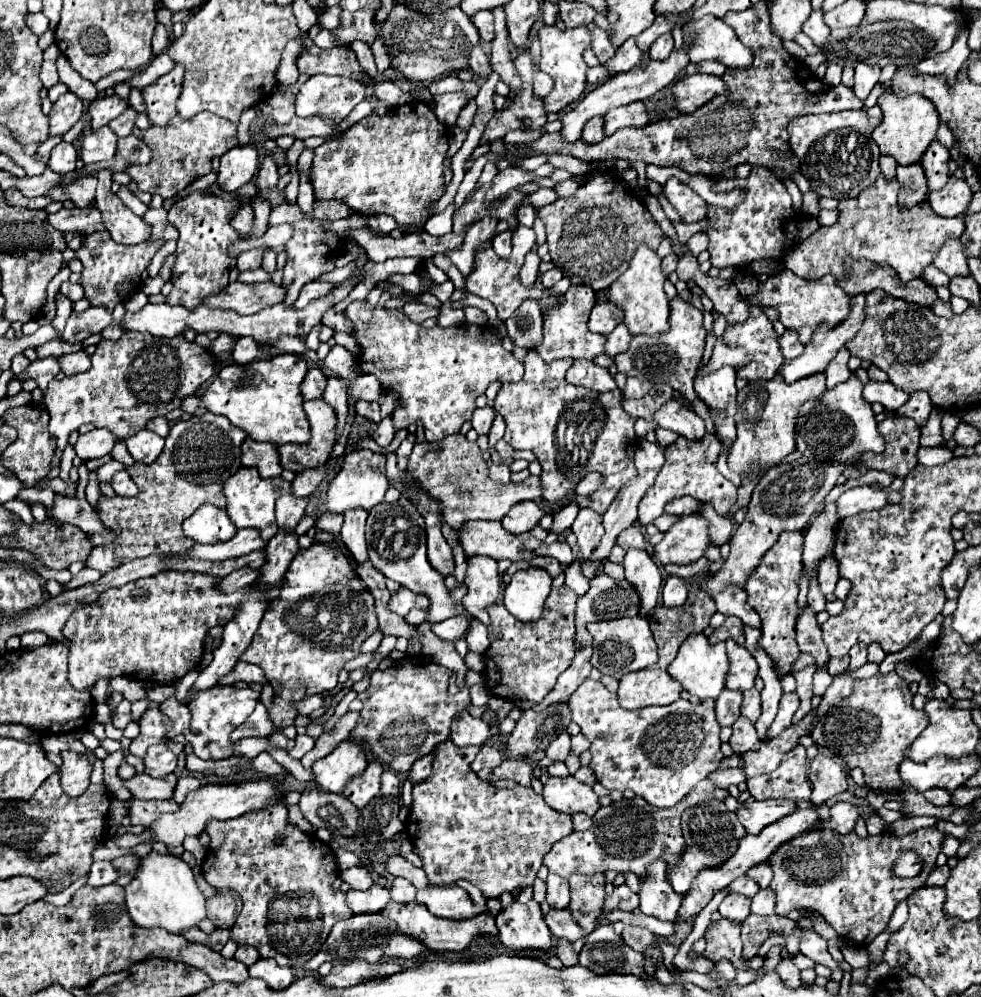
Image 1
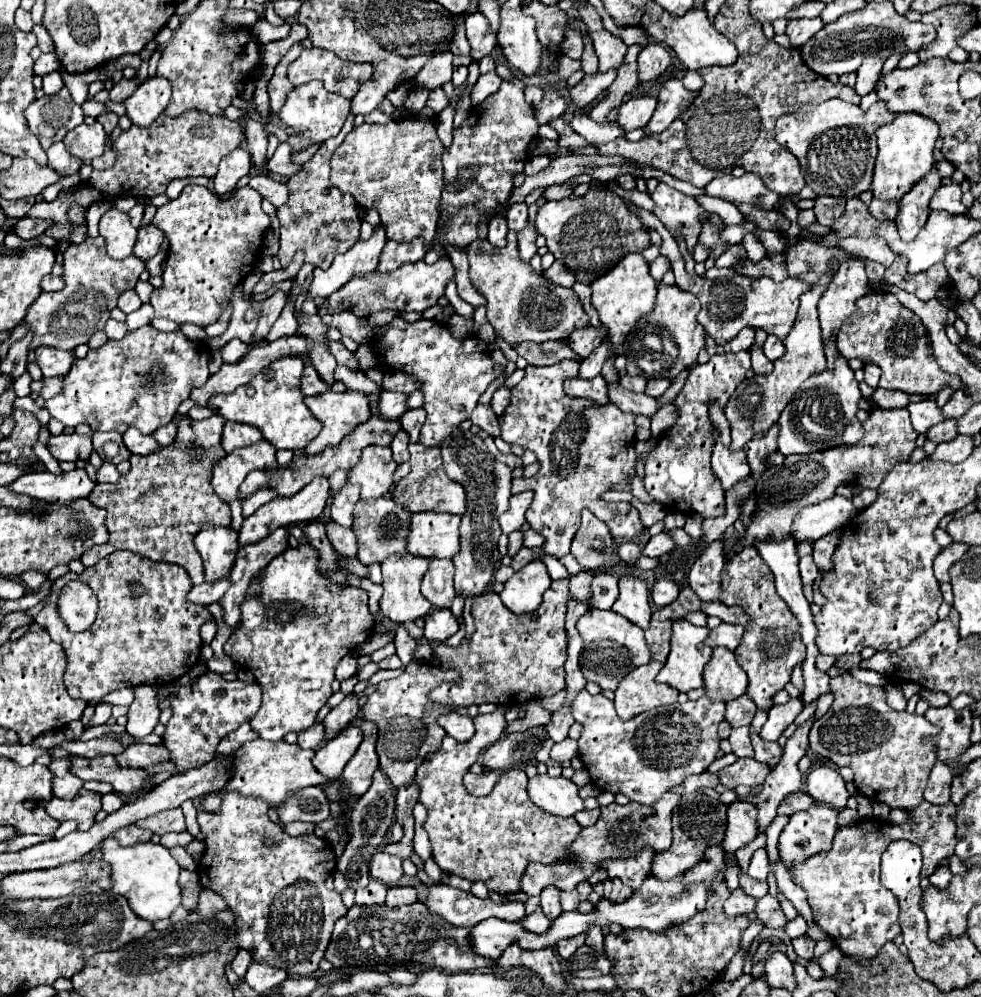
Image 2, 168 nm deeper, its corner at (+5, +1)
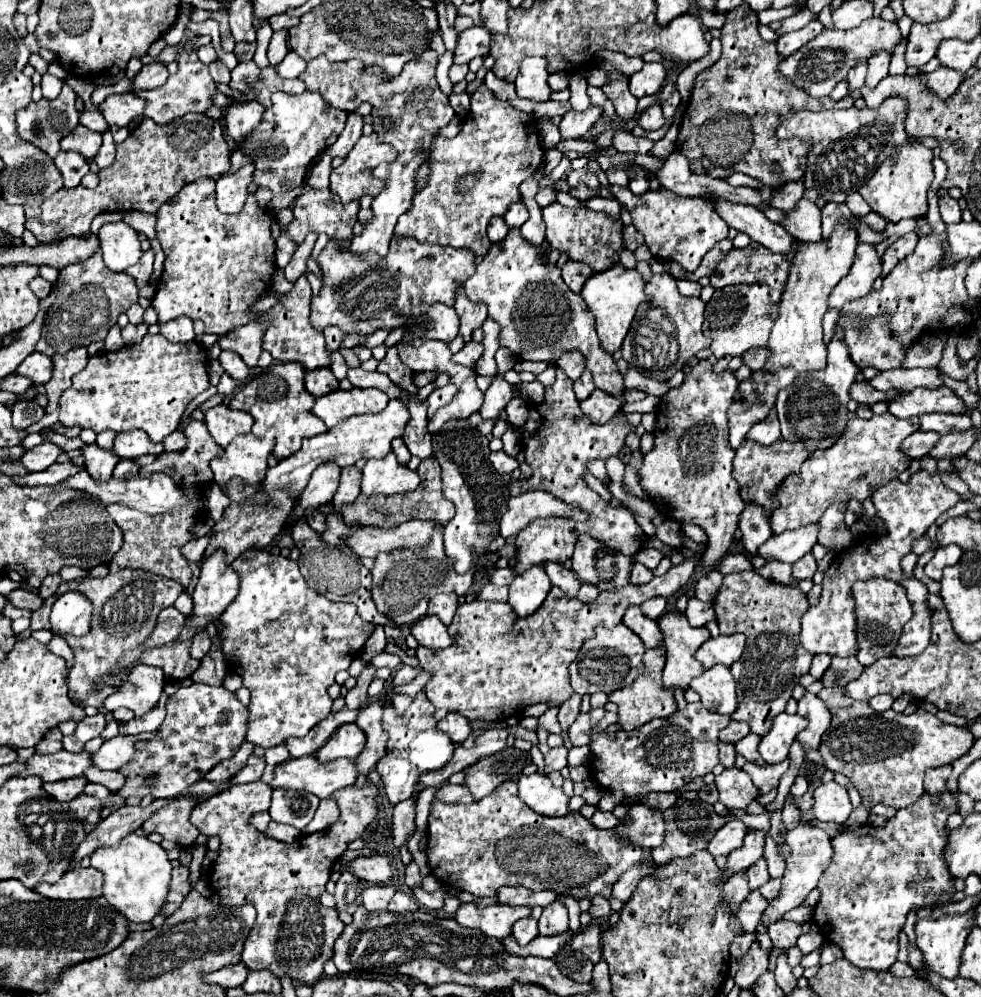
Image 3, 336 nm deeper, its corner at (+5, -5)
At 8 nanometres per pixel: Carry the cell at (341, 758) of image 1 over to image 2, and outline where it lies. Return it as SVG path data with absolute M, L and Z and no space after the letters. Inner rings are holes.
M348 727L344 729L342 733L338 733L334 737L334 741L328 741L324 743L316 755L314 755L314 767L324 775L328 777L330 781L338 779L344 765L352 759L352 755L356 753L358 745L362 741L362 731L360 727Z

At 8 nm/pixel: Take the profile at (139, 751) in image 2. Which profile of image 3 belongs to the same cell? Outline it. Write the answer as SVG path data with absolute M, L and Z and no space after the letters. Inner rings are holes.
M124 735L108 739L96 753L92 753L92 765L112 771L124 767L134 755L134 741L134 737Z

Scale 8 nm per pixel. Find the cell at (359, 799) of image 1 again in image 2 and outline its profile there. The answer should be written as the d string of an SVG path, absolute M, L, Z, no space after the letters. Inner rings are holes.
M362 721L360 729L364 731L364 741L340 775L342 791L354 799L362 797L368 791L368 787L372 785L372 773L378 769L378 755L374 751L378 729L370 721Z

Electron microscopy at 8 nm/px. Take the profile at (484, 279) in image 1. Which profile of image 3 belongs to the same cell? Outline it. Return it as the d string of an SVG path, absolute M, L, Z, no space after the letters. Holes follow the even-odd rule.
M510 229L506 239L502 239L500 243L494 243L490 247L490 251L478 263L476 273L468 279L468 283L464 283L464 291L472 303L484 303L488 307L488 315L494 321L498 321L502 327L500 345L508 347L514 357L550 363L568 351L580 351L588 363L586 369L592 373L596 387L602 391L608 391L610 395L622 399L622 403L624 403L622 375L620 375L612 355L600 347L600 341L598 341L598 335L594 329L594 319L592 319L592 313L588 311L584 299L578 293L568 291L568 287L560 275L560 267L550 263L548 257L544 257L544 249L532 247L532 243L528 243L520 235L520 229Z

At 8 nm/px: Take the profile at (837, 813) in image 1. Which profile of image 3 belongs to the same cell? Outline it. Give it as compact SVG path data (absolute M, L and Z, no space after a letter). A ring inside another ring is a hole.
M802 821L796 829L788 831L786 835L786 843L790 845L792 853L788 857L788 865L786 865L786 873L782 877L782 889L778 893L778 897L768 905L768 909L764 911L764 917L762 917L762 925L768 927L776 921L780 921L784 917L784 913L788 913L790 909L798 907L806 897L808 893L816 887L820 875L824 873L824 869L828 867L830 859L832 859L832 845L830 845L830 837L822 831L822 829L816 829L816 827L810 827L806 821Z

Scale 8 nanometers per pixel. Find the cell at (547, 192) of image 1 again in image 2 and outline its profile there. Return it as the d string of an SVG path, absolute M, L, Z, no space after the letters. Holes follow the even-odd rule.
M560 183L560 185L550 185L548 189L544 189L542 197L546 201L552 201L552 199L564 199L568 195L572 195L572 189L574 185L568 185L568 183Z

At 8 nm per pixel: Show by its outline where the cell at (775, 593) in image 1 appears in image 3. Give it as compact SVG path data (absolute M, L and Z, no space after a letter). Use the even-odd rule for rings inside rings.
M756 571L726 575L716 593L714 611L720 633L746 635L742 659L730 667L738 693L738 707L730 719L746 721L750 725L750 733L762 737L770 731L772 719L786 709L798 679L810 669L812 653L806 651L798 639L800 617L808 607L808 599L800 589L768 581Z

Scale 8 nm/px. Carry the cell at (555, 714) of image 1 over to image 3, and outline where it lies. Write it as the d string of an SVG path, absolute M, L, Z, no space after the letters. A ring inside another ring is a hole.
M506 747L504 751L488 755L470 765L466 769L466 779L462 785L470 789L474 801L480 801L482 797L490 795L500 783L518 781L524 765L528 763L532 763L528 753L516 747Z

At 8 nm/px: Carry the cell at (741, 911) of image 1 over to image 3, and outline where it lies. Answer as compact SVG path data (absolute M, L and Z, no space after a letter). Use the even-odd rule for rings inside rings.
M750 891L750 895L746 897L746 901L742 901L740 911L738 911L738 921L742 923L744 931L754 933L756 925L760 923L760 915L764 913L764 909L768 907L768 901L760 895L760 891Z

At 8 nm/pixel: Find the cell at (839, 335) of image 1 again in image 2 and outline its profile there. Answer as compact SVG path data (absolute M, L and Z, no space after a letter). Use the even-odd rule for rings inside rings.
M858 259L844 261L818 301L824 343L842 329L844 321L848 321L852 313L856 313L856 301L866 293L868 279L864 273L864 263Z

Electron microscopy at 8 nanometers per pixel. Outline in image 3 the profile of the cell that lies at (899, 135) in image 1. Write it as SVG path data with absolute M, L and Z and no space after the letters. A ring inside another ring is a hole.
M904 143L898 149L896 161L894 163L886 161L876 171L876 175L858 191L864 197L864 201L872 207L872 211L890 223L898 223L904 217L926 217L926 213L928 213L928 189L930 189L932 179L934 179L932 157L934 157L932 149L928 149L928 147Z

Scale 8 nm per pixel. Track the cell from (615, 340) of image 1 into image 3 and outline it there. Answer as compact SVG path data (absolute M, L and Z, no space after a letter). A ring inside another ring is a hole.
M584 371L584 373L582 373L582 377L574 381L574 393L576 393L576 399L578 399L578 401L588 399L588 395L592 395L592 391L594 391L594 389L596 389L596 387L594 387L592 375L590 375L588 371Z

